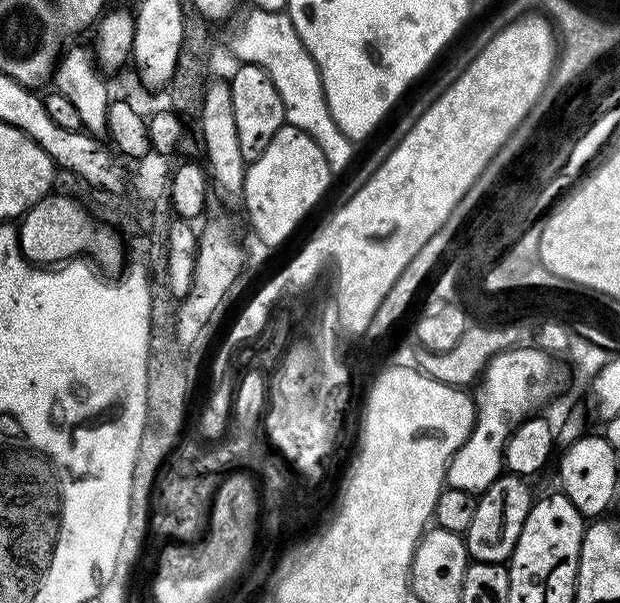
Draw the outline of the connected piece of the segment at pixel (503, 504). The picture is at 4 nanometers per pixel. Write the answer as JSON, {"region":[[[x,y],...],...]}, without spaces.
{"region":[[[504,475],[495,485],[479,494],[474,507],[474,519],[470,519],[466,534],[468,555],[473,562],[503,566],[512,560],[512,552],[534,504],[534,496],[528,490],[527,483],[523,476]]]}

